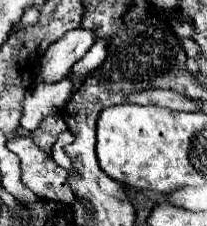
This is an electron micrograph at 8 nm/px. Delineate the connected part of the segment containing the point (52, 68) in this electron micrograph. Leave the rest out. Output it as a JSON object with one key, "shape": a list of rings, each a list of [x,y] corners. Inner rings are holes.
{"shape":[[[73,29],[67,35],[63,35],[59,41],[51,43],[45,55],[41,57],[39,73],[35,75],[35,83],[57,83],[61,81],[71,67],[89,51],[89,47],[97,39],[91,35],[91,31]]]}

